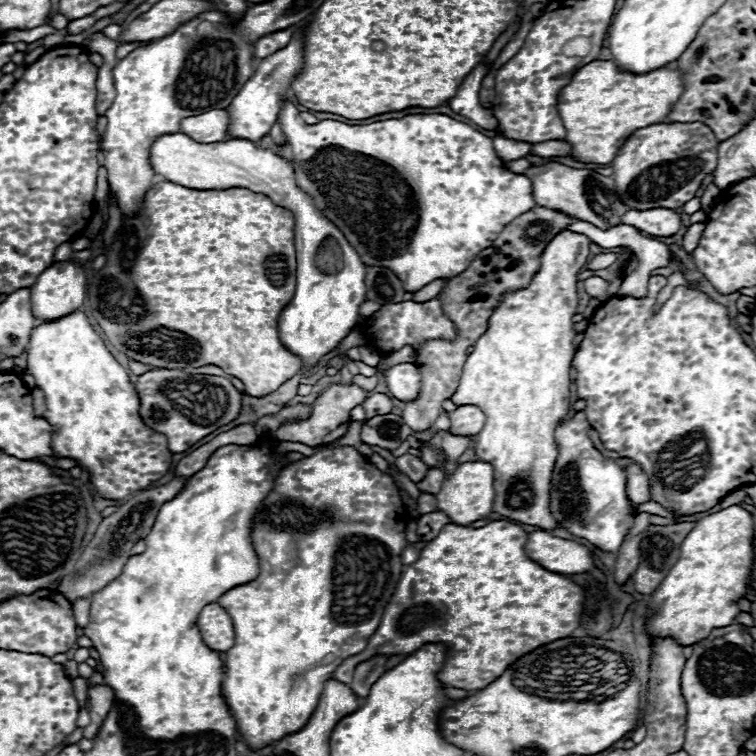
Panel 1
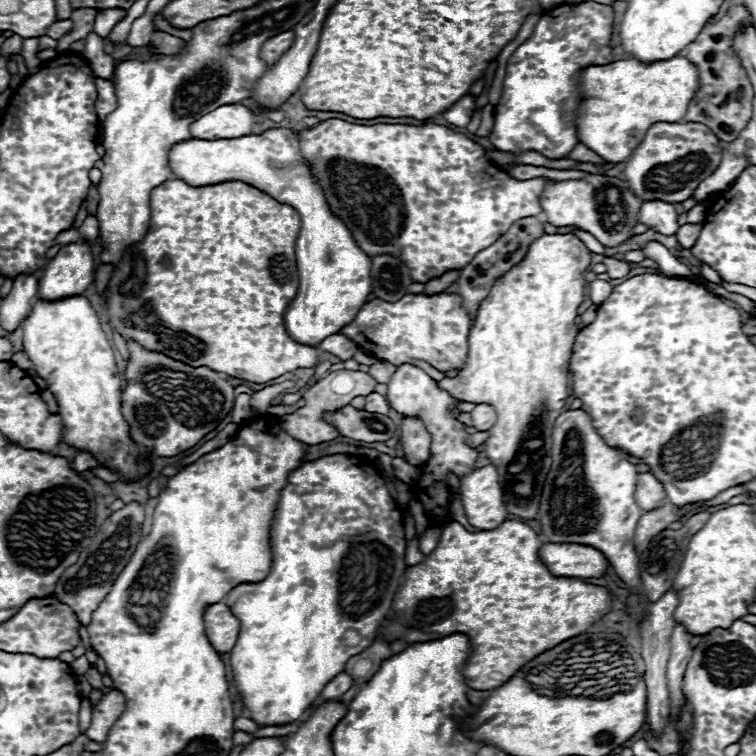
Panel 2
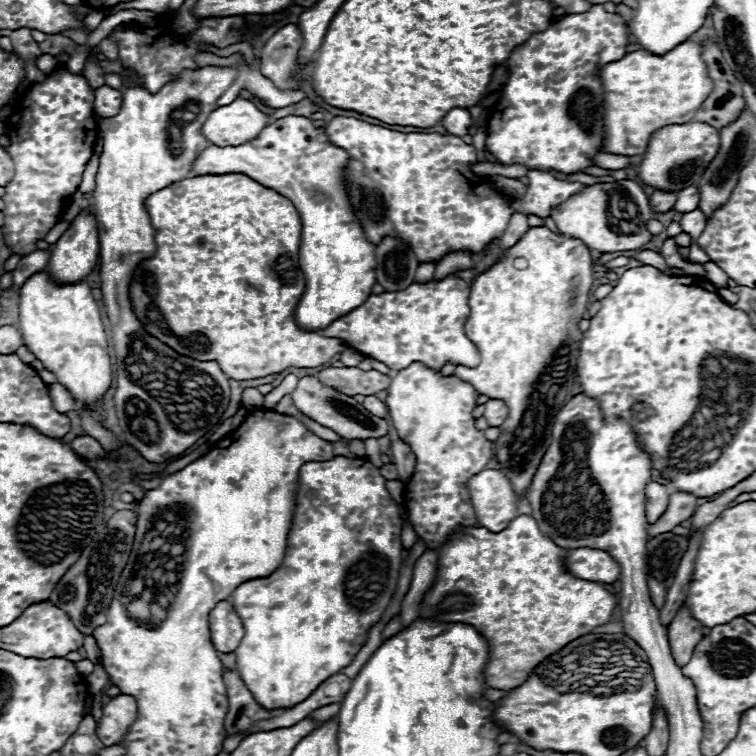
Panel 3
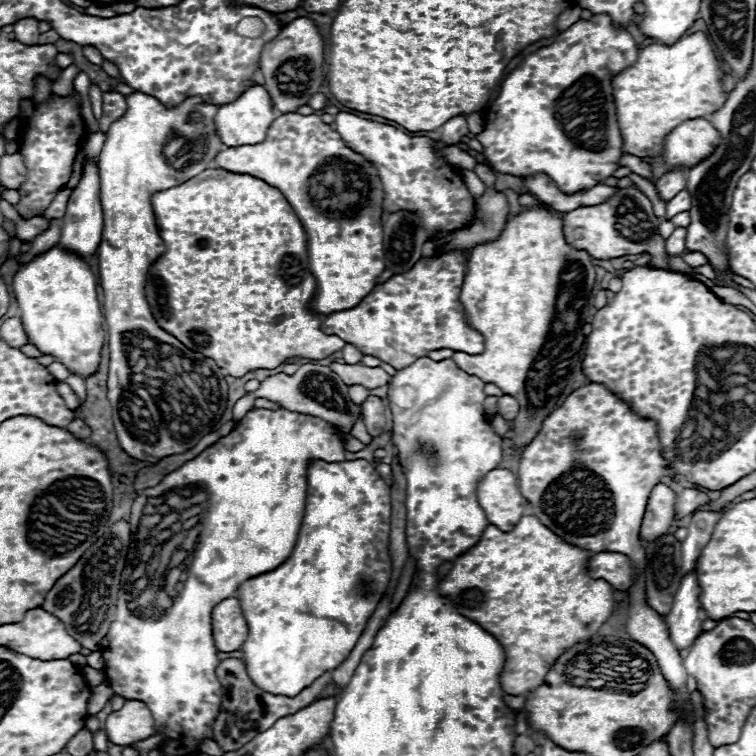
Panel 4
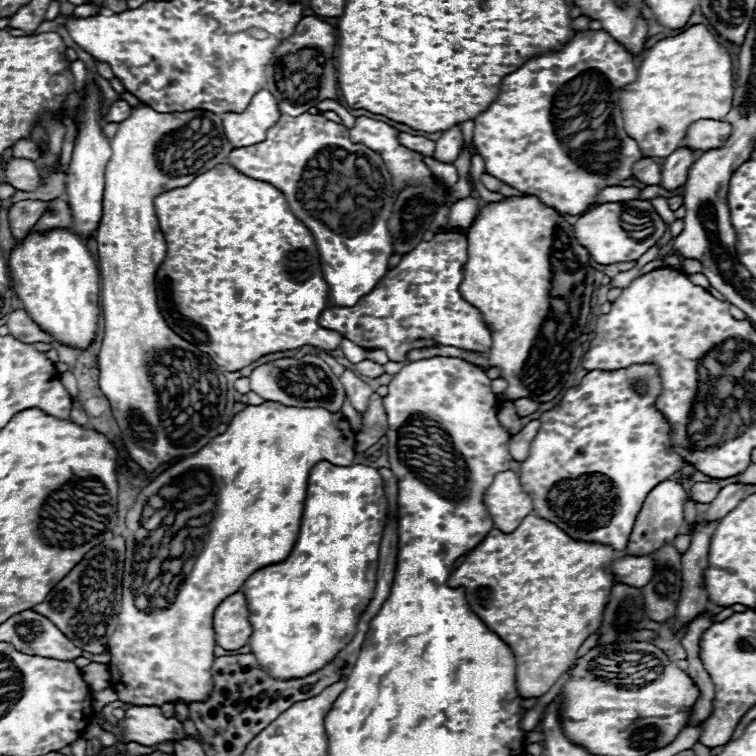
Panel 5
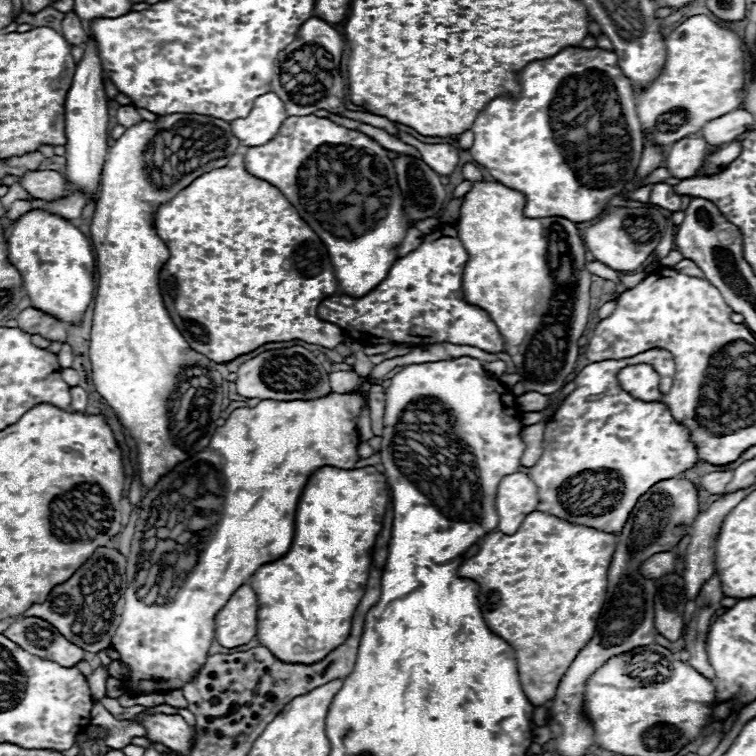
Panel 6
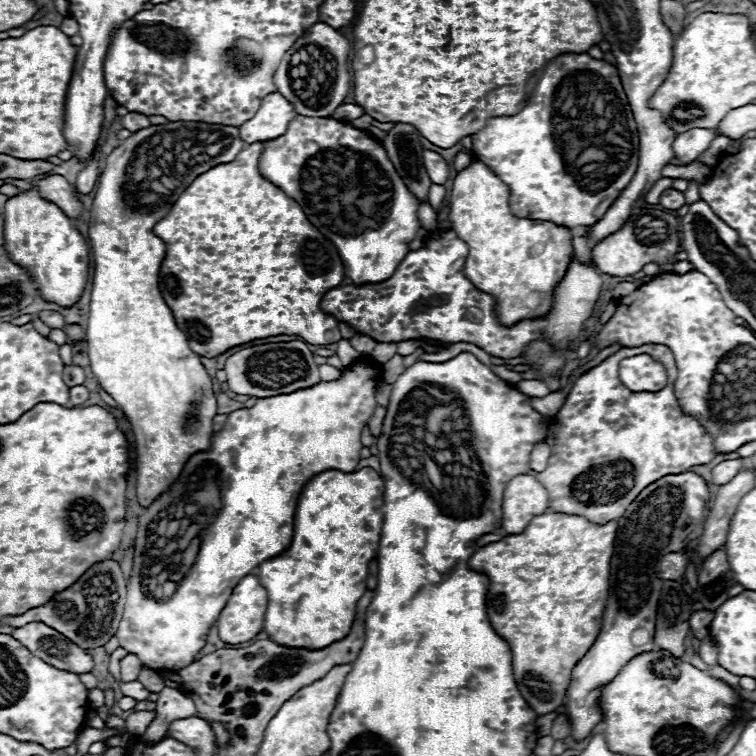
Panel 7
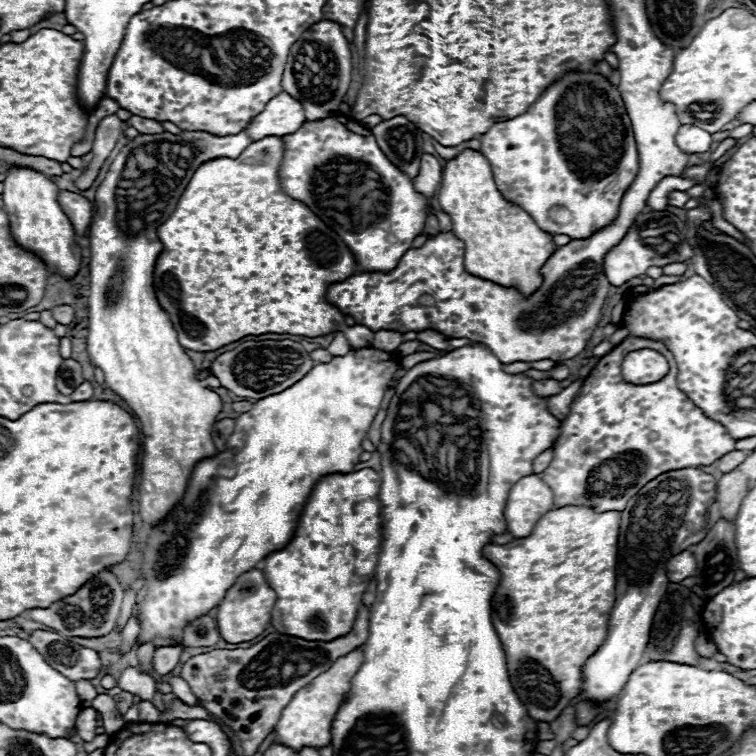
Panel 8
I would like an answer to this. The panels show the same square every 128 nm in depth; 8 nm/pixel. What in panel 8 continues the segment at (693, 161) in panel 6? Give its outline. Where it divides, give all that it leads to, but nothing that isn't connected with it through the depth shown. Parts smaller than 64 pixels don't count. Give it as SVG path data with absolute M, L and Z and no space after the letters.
M682 124L676 134L676 144L686 154L706 152L712 144L712 134L708 134L706 130L702 130L694 124Z

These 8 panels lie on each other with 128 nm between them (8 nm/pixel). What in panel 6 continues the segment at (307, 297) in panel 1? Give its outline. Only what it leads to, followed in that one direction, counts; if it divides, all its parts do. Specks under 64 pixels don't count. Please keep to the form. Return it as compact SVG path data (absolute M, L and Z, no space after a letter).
M314 114L288 116L276 138L268 144L246 150L246 170L276 186L294 204L306 224L318 232L320 240L328 248L342 294L364 296L388 276L392 264L398 260L398 246L406 238L408 220L404 220L404 198L400 196L394 164L388 158L388 152L372 138Z

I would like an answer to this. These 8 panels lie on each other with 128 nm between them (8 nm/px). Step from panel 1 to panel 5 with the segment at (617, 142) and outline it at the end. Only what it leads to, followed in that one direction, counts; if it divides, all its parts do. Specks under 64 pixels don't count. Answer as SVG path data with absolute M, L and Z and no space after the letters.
M694 24L678 36L656 42L638 66L638 80L622 92L624 130L632 136L644 158L672 154L696 120L722 120L730 112L734 76L728 48L704 26Z

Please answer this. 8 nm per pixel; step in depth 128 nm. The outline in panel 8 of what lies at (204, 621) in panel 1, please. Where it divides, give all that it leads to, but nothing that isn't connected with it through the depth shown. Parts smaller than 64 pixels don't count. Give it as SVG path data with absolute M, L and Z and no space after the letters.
M252 568L244 574L240 574L218 606L216 622L218 622L218 630L220 630L222 638L230 644L240 644L240 642L248 642L248 640L260 636L266 630L266 626L270 624L274 604L276 604L276 592L264 580L264 572L260 568Z

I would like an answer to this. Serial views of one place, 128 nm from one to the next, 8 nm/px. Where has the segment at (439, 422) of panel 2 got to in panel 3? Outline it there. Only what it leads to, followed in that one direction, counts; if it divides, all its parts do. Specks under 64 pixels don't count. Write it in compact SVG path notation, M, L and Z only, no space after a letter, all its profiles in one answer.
M420 362L396 372L388 386L386 404L390 420L398 438L408 442L416 456L416 466L404 496L408 520L428 550L438 550L458 526L478 526L466 484L494 458L494 442L486 440L484 432L474 426L476 418L472 412L478 406L476 400L478 392L472 384L462 382L454 374L442 376L442 372Z

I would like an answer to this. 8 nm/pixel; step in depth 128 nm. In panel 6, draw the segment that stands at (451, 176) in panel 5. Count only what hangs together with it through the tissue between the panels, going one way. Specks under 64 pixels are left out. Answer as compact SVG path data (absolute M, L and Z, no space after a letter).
M360 124L358 130L360 130L362 134L366 134L366 136L370 136L372 140L376 140L376 142L378 142L382 148L386 148L386 150L392 150L392 152L406 152L406 154L412 154L412 156L418 156L418 158L420 158L418 150L414 150L412 146L406 146L406 144L400 142L398 138L390 136L386 130L374 128L374 126L370 126L370 124Z

